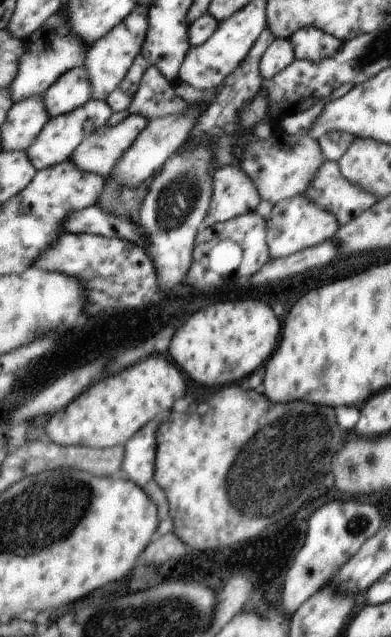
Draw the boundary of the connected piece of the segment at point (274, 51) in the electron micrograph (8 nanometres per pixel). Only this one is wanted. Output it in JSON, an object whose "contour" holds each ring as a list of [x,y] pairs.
{"contour":[[[277,38],[270,42],[259,58],[258,70],[264,79],[269,79],[288,67],[295,58],[292,42],[285,38]]]}

